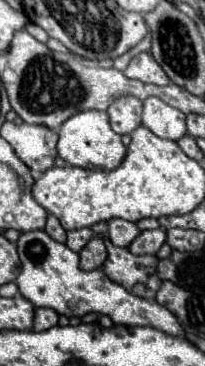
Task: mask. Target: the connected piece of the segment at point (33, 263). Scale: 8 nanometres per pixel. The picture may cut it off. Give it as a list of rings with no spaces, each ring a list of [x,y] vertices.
[[[45,230],[23,232],[17,240],[17,250],[21,258],[21,274],[17,276],[19,294],[27,298],[35,308],[53,308],[57,314],[67,318],[85,316],[89,312],[107,314],[115,324],[123,326],[153,326],[169,336],[185,338],[187,332],[181,328],[175,314],[153,300],[139,298],[127,292],[123,286],[111,282],[103,270],[85,272],[79,268],[79,256],[65,244],[55,242]]]

